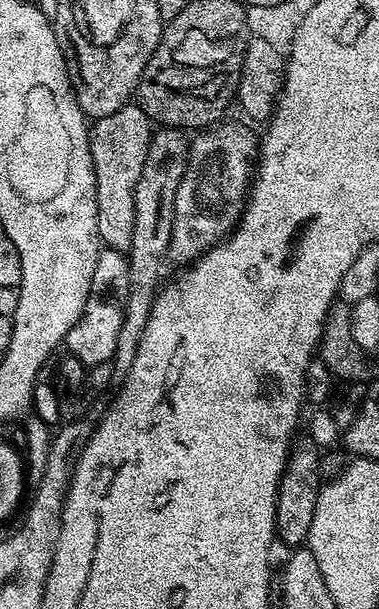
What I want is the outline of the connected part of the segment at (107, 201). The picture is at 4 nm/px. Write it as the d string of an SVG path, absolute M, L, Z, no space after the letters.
M127 104L116 112L97 119L89 127L89 132L90 155L96 176L98 241L107 250L129 252L132 248L132 224L136 220L134 207L136 180L140 180L140 171L144 168L144 156L148 156L152 123L141 106Z

